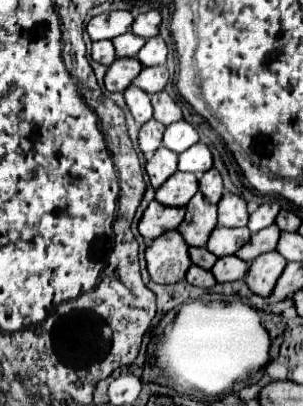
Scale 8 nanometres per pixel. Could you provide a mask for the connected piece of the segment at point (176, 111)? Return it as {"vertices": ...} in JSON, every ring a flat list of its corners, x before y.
{"vertices":[[163,90,151,96,151,104,153,104,153,118,165,126,179,122,181,120,181,108,173,102,173,98]]}

